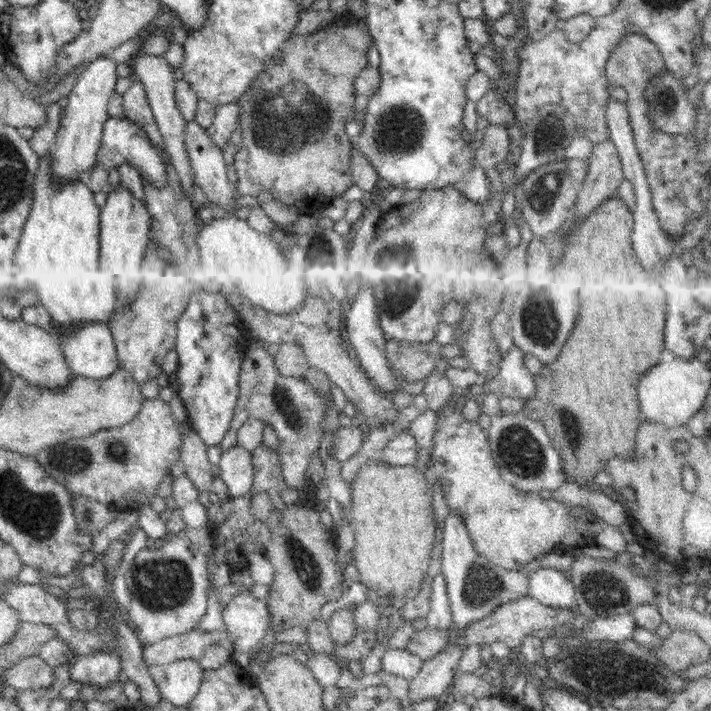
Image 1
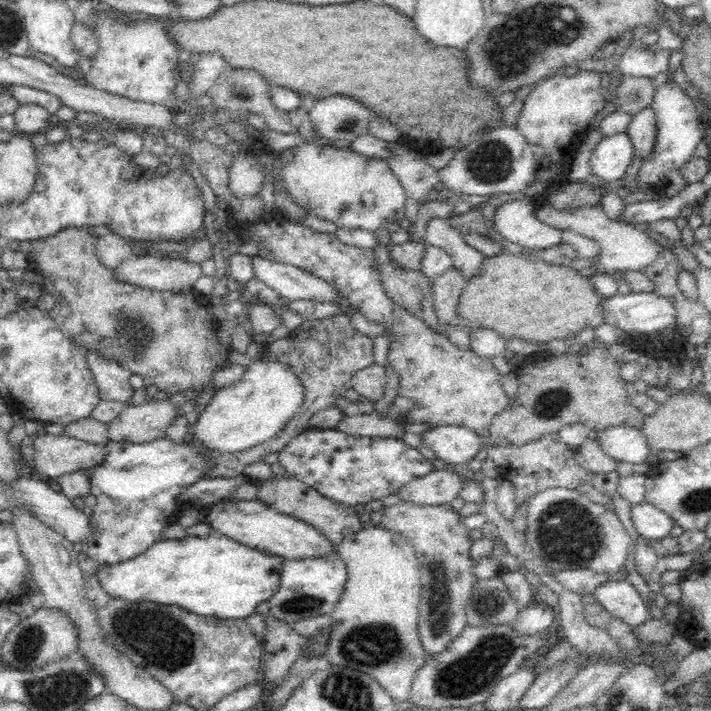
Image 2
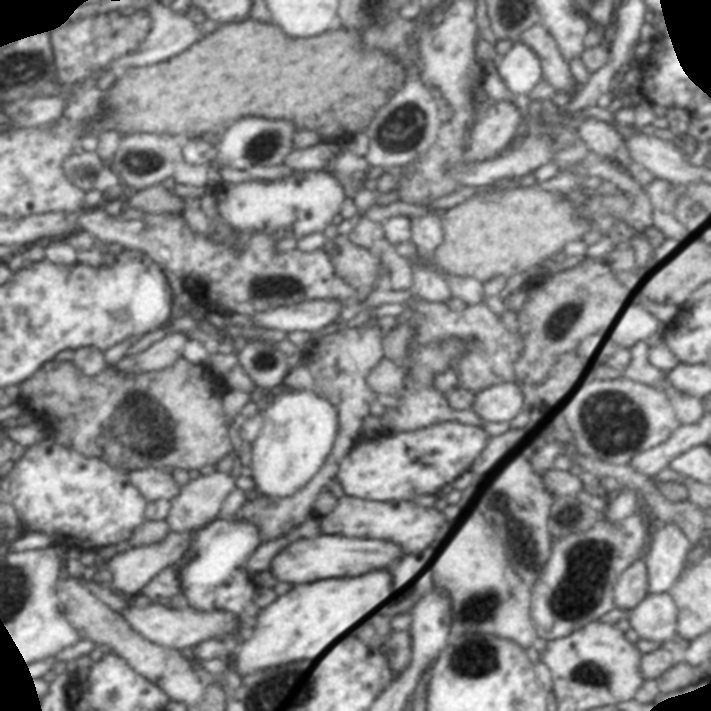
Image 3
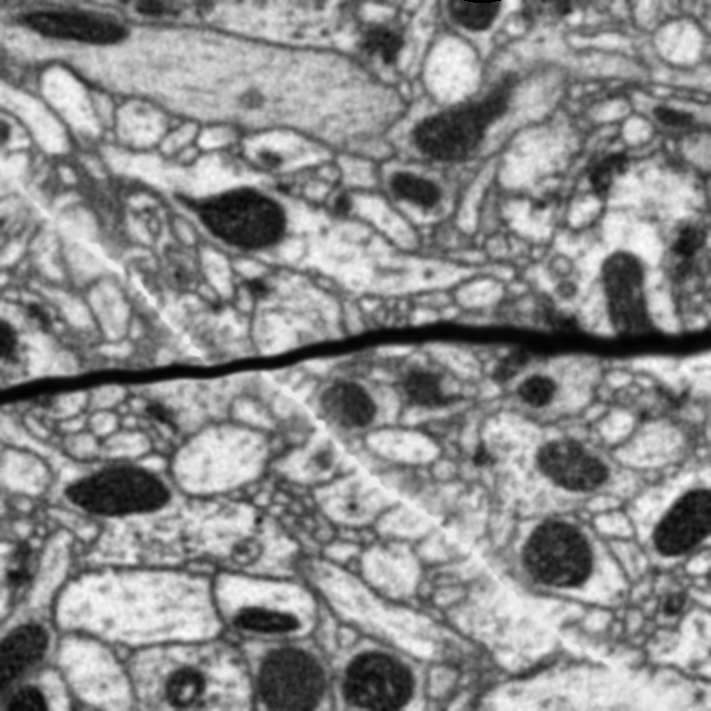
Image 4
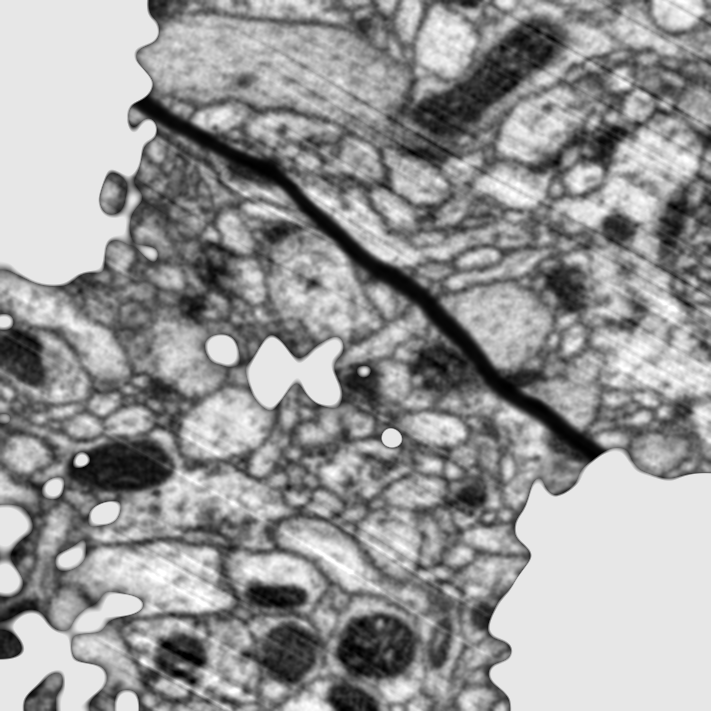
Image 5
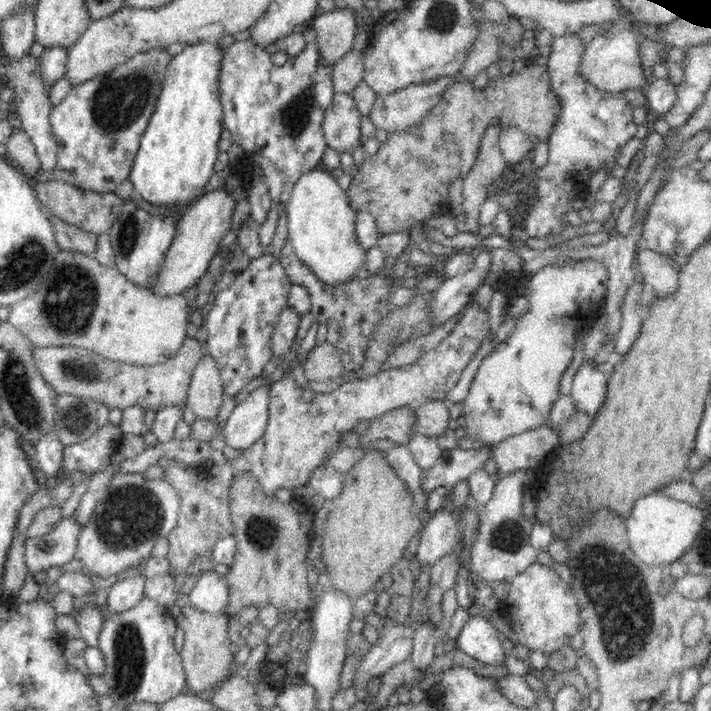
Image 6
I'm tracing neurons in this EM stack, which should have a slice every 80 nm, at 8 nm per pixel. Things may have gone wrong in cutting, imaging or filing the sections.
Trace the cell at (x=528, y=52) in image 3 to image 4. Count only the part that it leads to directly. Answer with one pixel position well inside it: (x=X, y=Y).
(x=583, y=208)

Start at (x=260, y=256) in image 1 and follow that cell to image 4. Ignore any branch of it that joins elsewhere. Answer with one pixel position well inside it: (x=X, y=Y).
(x=224, y=457)

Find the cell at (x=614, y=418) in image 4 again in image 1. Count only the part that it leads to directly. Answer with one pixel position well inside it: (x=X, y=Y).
(x=245, y=618)

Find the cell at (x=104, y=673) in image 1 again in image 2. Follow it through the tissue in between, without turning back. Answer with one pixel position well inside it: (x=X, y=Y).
(x=620, y=600)

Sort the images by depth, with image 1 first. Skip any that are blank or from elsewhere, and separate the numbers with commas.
1, 3, 2, 6, 5, 4

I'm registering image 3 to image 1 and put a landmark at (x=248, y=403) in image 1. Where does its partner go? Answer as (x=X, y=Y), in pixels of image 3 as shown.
(x=437, y=407)

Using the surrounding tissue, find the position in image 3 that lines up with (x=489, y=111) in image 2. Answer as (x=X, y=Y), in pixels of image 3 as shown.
(x=384, y=82)

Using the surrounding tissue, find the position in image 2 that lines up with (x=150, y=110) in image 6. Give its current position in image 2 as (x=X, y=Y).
(x=168, y=615)

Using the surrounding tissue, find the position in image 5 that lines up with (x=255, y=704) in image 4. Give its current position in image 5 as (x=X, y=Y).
(x=254, y=678)

